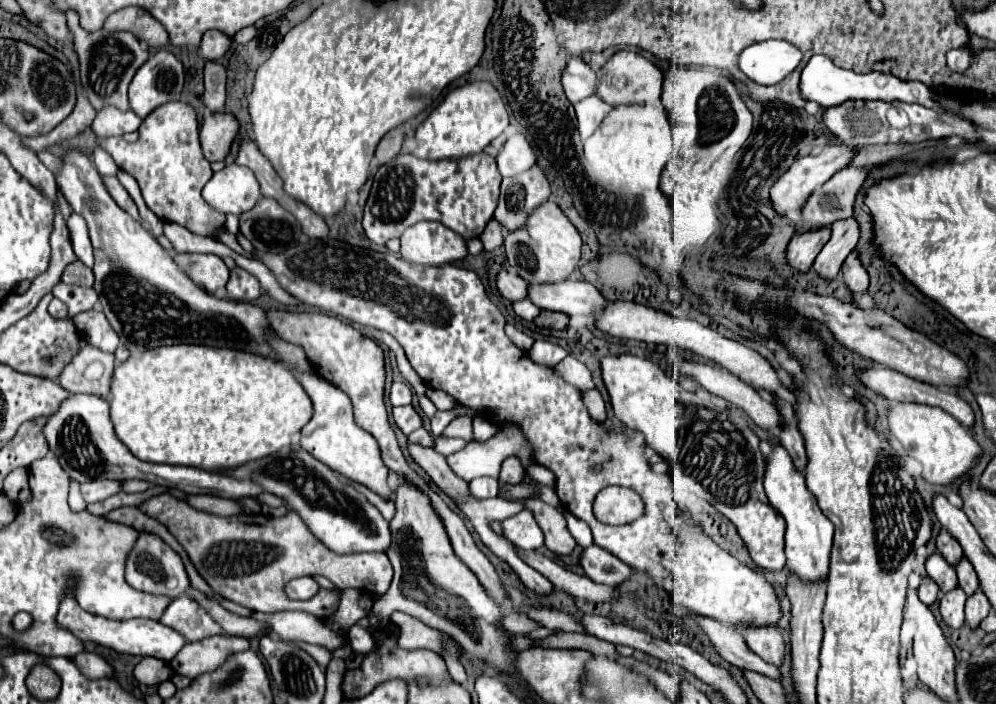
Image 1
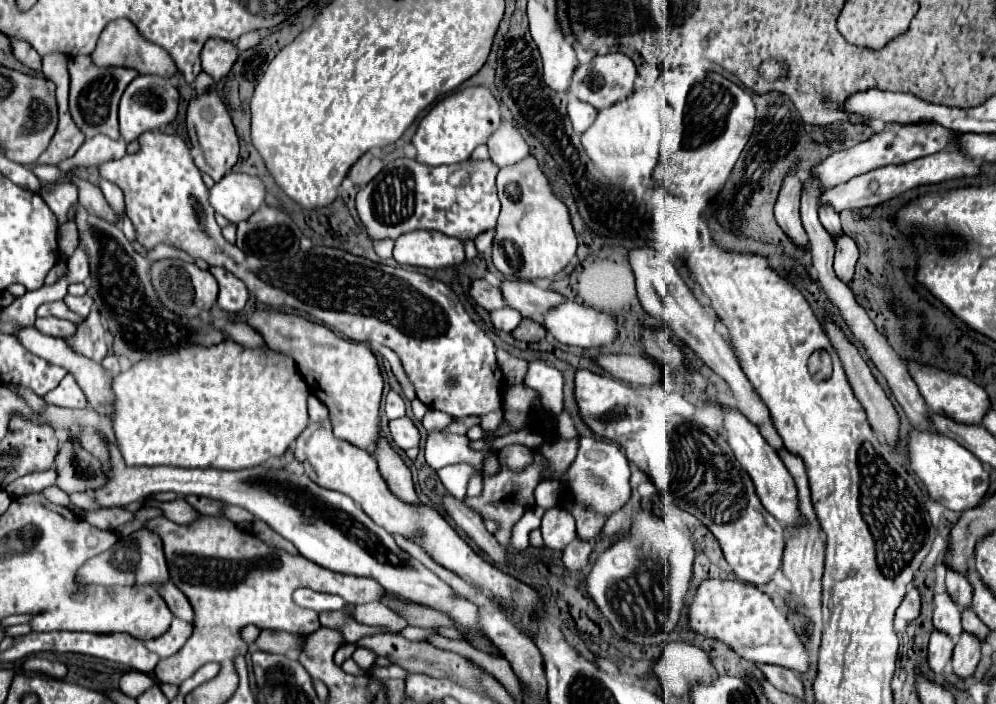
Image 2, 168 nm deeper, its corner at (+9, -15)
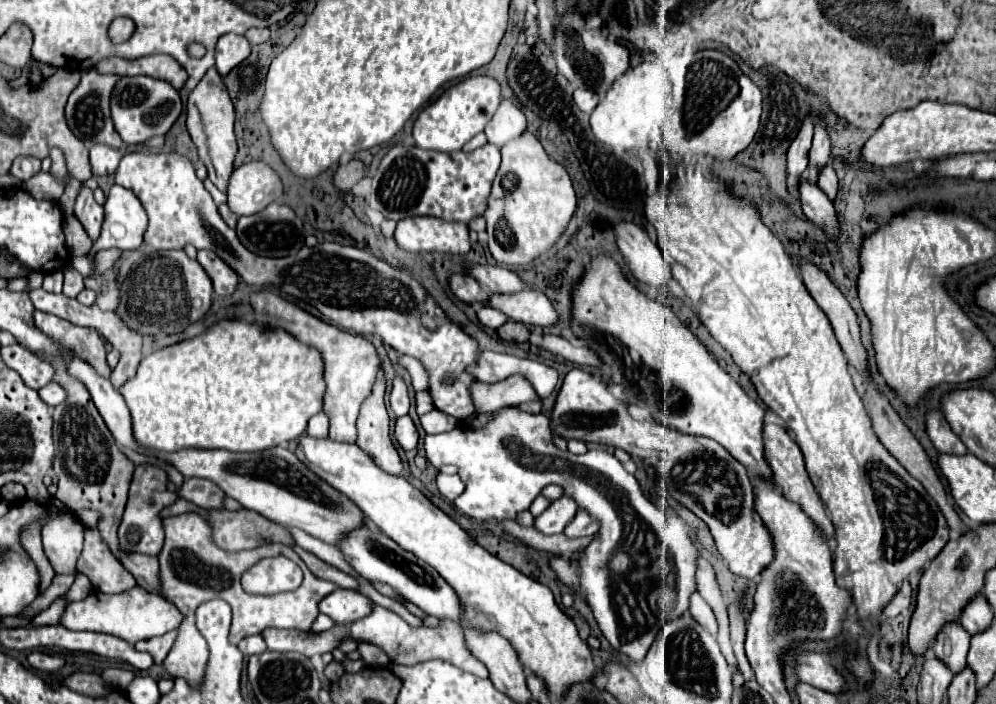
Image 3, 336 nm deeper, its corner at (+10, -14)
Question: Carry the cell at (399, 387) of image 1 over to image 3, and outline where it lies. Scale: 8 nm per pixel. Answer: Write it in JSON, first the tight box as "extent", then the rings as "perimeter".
{"extent":[390,377,410,417],"perimeter":[[[400,377],[394,379],[394,387],[390,393],[390,407],[396,413],[396,417],[400,415],[408,415],[408,407],[410,407],[410,399],[408,399],[408,391],[406,385]]]}

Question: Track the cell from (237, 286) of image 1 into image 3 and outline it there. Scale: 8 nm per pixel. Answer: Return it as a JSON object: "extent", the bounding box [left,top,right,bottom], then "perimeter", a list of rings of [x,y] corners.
{"extent":[198,251,238,297],"perimeter":[[[198,251],[198,263],[210,275],[216,295],[230,297],[236,291],[238,275],[226,263],[222,263],[222,259],[218,259],[212,251]]]}

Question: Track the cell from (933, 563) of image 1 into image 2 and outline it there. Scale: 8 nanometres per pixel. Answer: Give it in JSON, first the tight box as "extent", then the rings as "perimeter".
{"extent":[933,594,963,642],"perimeter":[[[937,594],[935,596],[935,612],[933,612],[933,624],[939,632],[947,634],[953,642],[959,640],[963,634],[961,626],[961,610],[959,606],[947,596],[947,594]]]}

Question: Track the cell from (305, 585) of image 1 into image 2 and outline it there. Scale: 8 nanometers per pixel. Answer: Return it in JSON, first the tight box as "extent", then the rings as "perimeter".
{"extent":[293,588,347,612],"perimeter":[[[299,588],[295,590],[293,594],[295,602],[303,608],[309,608],[309,610],[315,610],[315,612],[327,612],[327,610],[343,610],[347,606],[347,602],[339,596],[333,596],[333,594],[319,594],[319,592],[313,592],[313,590],[307,590],[307,588]]]}

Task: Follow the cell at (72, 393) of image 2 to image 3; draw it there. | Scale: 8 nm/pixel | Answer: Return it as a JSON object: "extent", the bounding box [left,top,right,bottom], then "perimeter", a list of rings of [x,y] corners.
{"extent":[38,381,66,407],"perimeter":[[[54,381],[48,383],[46,387],[42,387],[38,393],[40,393],[42,401],[48,403],[50,407],[56,407],[58,403],[64,403],[64,401],[66,401],[66,389],[64,389],[62,385],[54,383]]]}

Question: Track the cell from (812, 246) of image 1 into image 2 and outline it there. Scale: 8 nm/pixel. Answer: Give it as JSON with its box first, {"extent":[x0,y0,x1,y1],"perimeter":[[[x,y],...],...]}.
{"extent":[775,170,809,246],"perimeter":[[[791,170],[783,180],[783,186],[777,198],[775,218],[779,226],[785,230],[785,234],[791,236],[797,246],[807,246],[809,240],[799,218],[799,196],[801,196],[801,180],[797,172]]]}

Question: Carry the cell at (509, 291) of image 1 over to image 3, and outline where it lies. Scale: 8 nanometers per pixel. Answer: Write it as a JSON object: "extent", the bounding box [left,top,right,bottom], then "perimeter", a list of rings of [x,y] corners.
{"extent":[450,275,490,305],"perimeter":[[[452,275],[450,277],[450,287],[458,299],[470,305],[486,305],[490,299],[488,291],[482,291],[478,281],[470,275]]]}

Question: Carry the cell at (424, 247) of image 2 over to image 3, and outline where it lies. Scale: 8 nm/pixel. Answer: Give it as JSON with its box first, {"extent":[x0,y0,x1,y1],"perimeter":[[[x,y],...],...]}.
{"extent":[394,217,470,255],"perimeter":[[[436,217],[402,219],[394,239],[406,253],[466,255],[470,251],[468,227],[462,223],[446,223]]]}

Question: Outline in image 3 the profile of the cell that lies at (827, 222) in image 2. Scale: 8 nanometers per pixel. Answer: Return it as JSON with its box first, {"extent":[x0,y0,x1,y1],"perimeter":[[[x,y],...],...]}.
{"extent":[818,165,838,201],"perimeter":[[[830,165],[820,171],[818,187],[826,193],[826,197],[828,197],[830,201],[836,199],[836,193],[838,193],[838,177],[836,177],[836,171],[834,171]]]}

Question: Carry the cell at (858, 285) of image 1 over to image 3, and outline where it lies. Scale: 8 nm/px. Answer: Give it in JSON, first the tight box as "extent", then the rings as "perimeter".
{"extent":[800,179,838,235],"perimeter":[[[804,179],[800,181],[800,203],[808,221],[812,221],[816,227],[822,227],[826,235],[838,235],[838,227],[834,227],[834,205],[826,201],[828,197],[816,185],[810,185]]]}

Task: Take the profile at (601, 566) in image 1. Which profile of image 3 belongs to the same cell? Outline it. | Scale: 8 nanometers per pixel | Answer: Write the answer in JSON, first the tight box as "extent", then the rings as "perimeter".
{"extent":[564,511,598,539],"perimeter":[[[578,511],[576,517],[568,523],[568,527],[564,529],[564,535],[568,539],[578,539],[578,537],[592,537],[598,529],[598,523],[594,519],[590,519],[588,513]]]}

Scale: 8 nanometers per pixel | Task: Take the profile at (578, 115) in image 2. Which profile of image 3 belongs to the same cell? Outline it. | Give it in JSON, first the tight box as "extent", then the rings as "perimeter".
{"extent":[574,89,598,115],"perimeter":[[[576,89],[576,91],[574,91],[574,103],[578,105],[580,111],[584,111],[584,113],[590,115],[590,113],[594,111],[594,107],[598,105],[598,95],[594,95],[592,91]]]}

